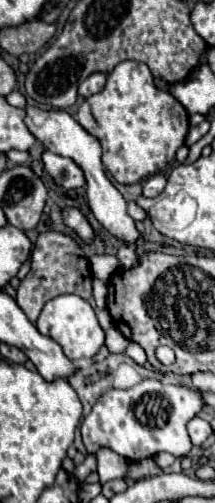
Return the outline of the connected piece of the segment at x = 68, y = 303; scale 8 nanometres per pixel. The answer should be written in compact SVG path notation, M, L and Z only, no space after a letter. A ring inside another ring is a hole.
M63 294L63 296L49 300L41 310L41 316L37 320L37 328L41 334L53 338L63 348L65 356L71 360L95 356L105 342L105 332L97 322L95 310L91 308L91 304L87 300L83 300L75 294Z

